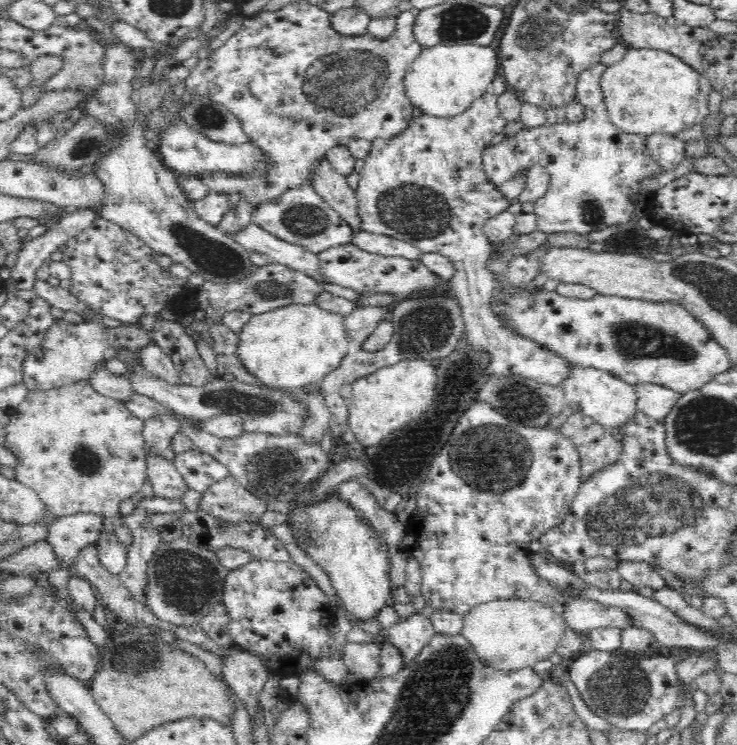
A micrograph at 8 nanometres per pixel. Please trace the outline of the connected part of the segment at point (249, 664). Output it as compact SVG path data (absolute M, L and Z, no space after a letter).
M231 645L230 654L224 658L223 673L227 684L244 701L250 715L255 712L255 703L261 694L270 670L260 659L241 648Z

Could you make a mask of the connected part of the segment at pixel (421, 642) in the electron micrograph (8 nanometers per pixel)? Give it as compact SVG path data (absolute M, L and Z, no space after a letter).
M417 614L398 621L386 632L383 639L398 650L404 664L409 664L420 655L424 646L430 644L431 639L437 635L429 619Z

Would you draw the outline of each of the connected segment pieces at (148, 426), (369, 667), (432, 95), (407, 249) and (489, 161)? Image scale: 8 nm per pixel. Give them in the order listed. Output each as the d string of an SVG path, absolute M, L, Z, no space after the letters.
M166 415L145 421L143 435L150 457L158 457L174 465L177 452L173 449L173 438L176 433L178 433L178 425L172 416Z
M347 641L342 648L342 662L349 672L364 675L368 679L376 679L379 655L379 645L370 642Z
M438 43L423 47L405 74L405 90L411 105L428 115L458 115L470 107L490 89L494 79L500 75L499 51L492 46L478 46L472 43Z
M360 230L354 233L350 244L354 247L385 257L418 258L421 250L408 242L397 240L384 234L373 234Z
M600 62L579 74L575 99L584 106L583 120L523 127L514 136L484 150L483 166L495 185L516 177L526 182L532 166L540 166L550 177L548 190L534 200L536 230L540 232L574 232L587 236L592 231L630 224L634 218L634 196L642 191L646 181L665 173L647 157L643 135L619 130L609 120L600 84L605 68Z

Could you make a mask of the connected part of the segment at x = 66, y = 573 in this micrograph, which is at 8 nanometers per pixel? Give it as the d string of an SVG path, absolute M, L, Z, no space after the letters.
M91 512L76 513L61 516L50 525L46 541L52 546L56 562L48 572L48 582L58 587L58 591L63 591L65 596L69 596L67 583L73 574L72 567L76 554L86 544L97 542L103 532L102 520L103 516Z

